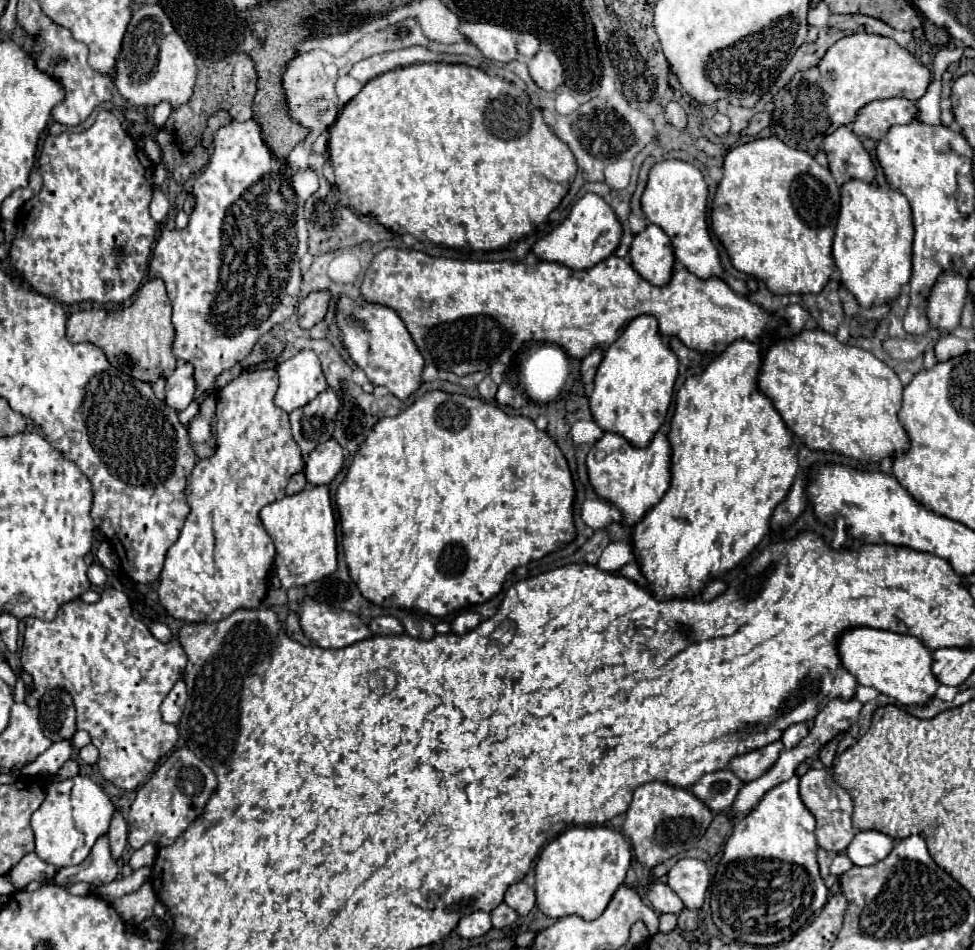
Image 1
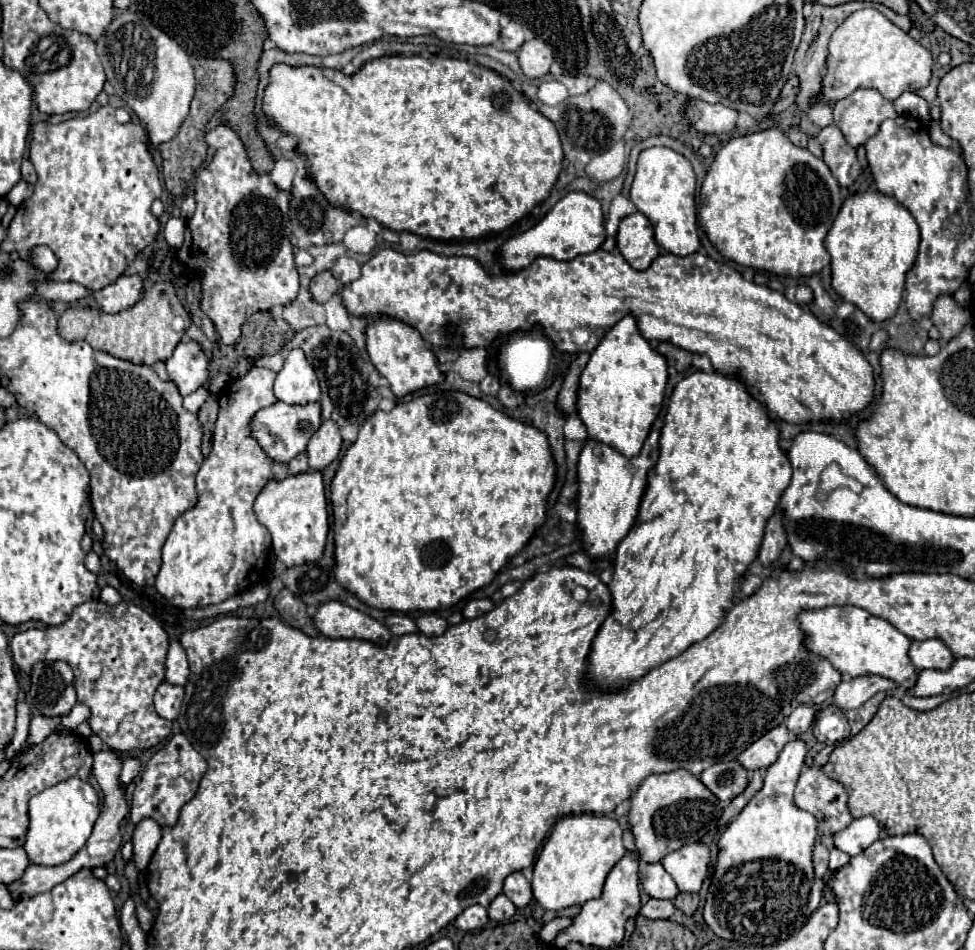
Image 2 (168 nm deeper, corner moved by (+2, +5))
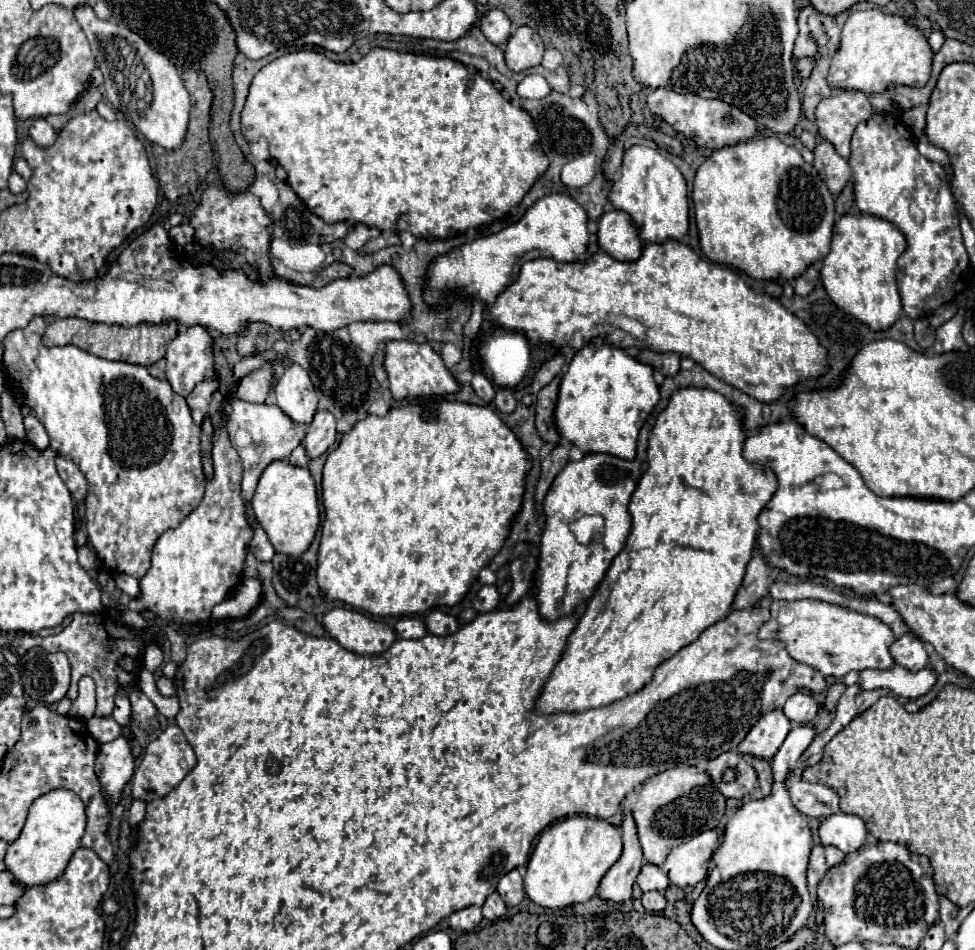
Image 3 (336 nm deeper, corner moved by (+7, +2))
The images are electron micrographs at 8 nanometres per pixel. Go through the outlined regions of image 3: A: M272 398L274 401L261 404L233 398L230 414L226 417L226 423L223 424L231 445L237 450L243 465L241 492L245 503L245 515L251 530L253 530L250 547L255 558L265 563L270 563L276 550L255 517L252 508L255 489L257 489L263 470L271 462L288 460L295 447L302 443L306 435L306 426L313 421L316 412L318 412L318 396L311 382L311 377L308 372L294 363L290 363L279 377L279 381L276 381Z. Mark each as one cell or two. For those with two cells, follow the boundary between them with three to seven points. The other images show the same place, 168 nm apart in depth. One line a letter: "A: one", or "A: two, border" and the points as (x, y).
A: two, border (274, 400), (295, 422), (301, 423), (305, 427)

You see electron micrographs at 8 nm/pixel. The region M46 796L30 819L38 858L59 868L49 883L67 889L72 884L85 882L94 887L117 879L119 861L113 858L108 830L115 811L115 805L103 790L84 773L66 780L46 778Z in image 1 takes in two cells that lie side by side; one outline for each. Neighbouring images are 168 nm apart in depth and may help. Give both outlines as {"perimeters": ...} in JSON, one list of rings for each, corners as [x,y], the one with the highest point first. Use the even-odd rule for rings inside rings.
{"perimeters":[[[[84,773],[66,780],[49,777],[46,781],[46,796],[30,819],[35,839],[34,854],[59,869],[81,864],[96,840],[108,833],[115,805],[100,782],[94,784]]],[[[103,834],[81,864],[62,867],[49,878],[49,883],[64,889],[78,882],[92,884],[94,887],[101,886],[120,876],[121,872],[118,872],[116,864],[119,861],[113,858],[108,835]]]]}

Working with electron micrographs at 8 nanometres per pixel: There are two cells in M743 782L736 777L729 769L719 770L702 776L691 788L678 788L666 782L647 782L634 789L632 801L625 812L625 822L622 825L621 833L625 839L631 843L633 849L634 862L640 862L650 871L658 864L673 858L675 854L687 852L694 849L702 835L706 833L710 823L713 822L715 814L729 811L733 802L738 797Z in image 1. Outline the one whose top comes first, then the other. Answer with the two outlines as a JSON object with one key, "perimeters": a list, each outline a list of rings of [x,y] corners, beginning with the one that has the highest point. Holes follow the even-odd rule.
{"perimeters":[[[[724,769],[705,774],[689,789],[712,813],[718,814],[729,811],[742,785],[743,782],[731,770]]],[[[647,782],[634,789],[621,833],[631,843],[634,862],[638,860],[642,866],[646,866],[646,871],[650,871],[675,854],[694,849],[714,816],[712,810],[690,789],[678,788],[666,782]]]]}

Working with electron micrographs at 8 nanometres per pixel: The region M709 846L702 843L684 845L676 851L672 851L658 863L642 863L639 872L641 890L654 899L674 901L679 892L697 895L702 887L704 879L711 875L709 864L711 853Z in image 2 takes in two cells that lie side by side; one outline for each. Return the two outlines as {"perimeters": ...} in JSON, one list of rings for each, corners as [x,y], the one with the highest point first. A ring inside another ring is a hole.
{"perimeters":[[[[702,843],[684,845],[662,859],[662,866],[674,879],[679,892],[697,895],[704,879],[711,875],[709,846]]],[[[642,863],[639,872],[641,890],[654,899],[674,901],[679,894],[678,887],[669,873],[658,863]]]]}

